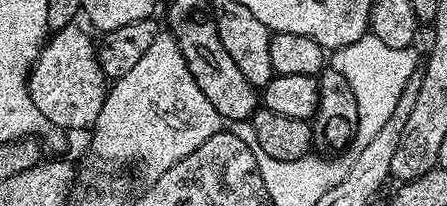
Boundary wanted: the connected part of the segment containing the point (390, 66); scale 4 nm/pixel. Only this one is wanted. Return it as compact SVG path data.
M366 32L359 40L355 40L355 44L347 44L343 48L332 51L332 69L343 72L343 76L347 76L347 82L351 84L351 92L355 92L355 100L359 108L359 124L355 139L358 147L362 148L371 144L371 140L375 140L375 136L378 135L379 128L383 128L383 124L387 124L387 120L391 120L391 112L395 112L395 104L399 104L399 96L403 96L403 88L407 84L407 80L411 80L411 76L418 73L419 62L417 66L415 51L416 49L413 48L390 48L371 32Z

